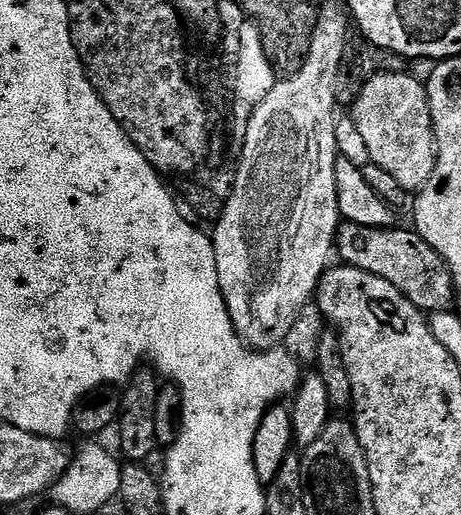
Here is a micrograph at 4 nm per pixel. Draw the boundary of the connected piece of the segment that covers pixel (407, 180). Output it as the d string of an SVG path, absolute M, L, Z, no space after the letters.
M381 72L375 78L363 86L359 98L351 106L351 118L363 137L363 143L367 146L367 154L371 163L382 167L397 181L399 188L416 193L431 178L437 161L437 143L433 133L431 122L431 106L429 105L429 89L421 84L415 77L404 72Z

